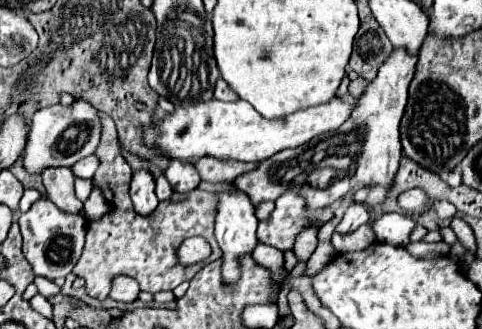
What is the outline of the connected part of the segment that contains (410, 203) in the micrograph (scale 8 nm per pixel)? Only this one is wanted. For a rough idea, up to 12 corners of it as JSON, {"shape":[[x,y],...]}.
{"shape":[[411,189],[399,197],[399,205],[407,211],[423,211],[425,195]]}

